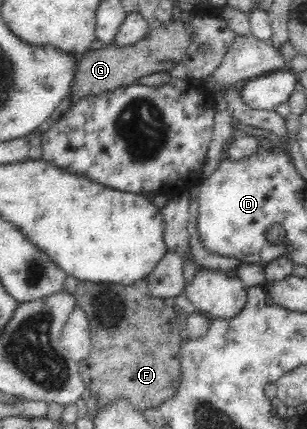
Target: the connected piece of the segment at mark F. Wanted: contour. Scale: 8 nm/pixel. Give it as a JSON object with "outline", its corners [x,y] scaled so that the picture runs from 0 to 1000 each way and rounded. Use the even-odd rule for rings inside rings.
{"outline":[[[453,648],[443,657],[423,660],[417,667],[391,667],[368,657],[322,657],[319,662],[293,655],[257,655],[254,671],[244,683],[251,711],[280,730],[290,762],[300,816],[293,825],[254,844],[257,874],[267,879],[277,900],[293,909],[300,923],[300,939],[319,949],[349,944],[365,930],[410,930],[436,944],[443,956],[459,963],[489,949],[521,946],[528,935],[550,930],[570,916],[570,900],[583,893],[583,825],[590,797],[596,790],[586,786],[586,769],[593,767],[590,739],[567,725],[567,716],[534,709],[531,697],[498,690],[489,683],[489,671],[479,664],[472,648]]]}

